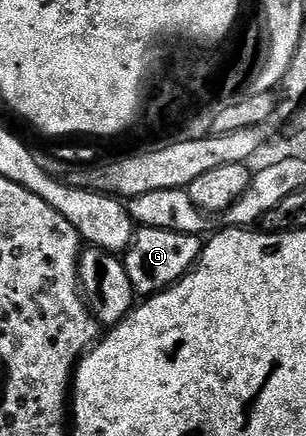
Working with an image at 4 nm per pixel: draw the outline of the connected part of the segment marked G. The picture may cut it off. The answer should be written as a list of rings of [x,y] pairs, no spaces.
[[[136,227],[131,245],[121,256],[136,297],[150,298],[165,291],[166,288],[171,288],[198,264],[203,246],[204,241],[193,234],[185,234],[177,230]]]

